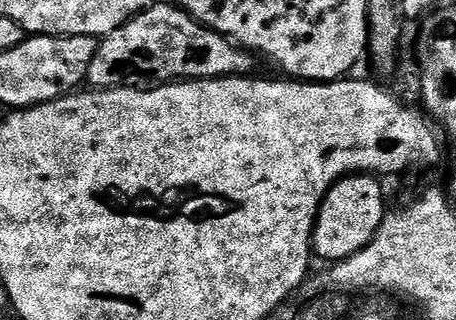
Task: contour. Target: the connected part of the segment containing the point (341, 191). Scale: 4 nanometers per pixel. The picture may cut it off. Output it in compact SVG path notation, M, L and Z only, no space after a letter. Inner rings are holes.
M369 173L347 175L324 197L318 210L318 220L314 222L312 251L315 256L327 259L327 264L341 263L343 259L360 253L376 237L384 221L388 204L382 192L381 178Z

